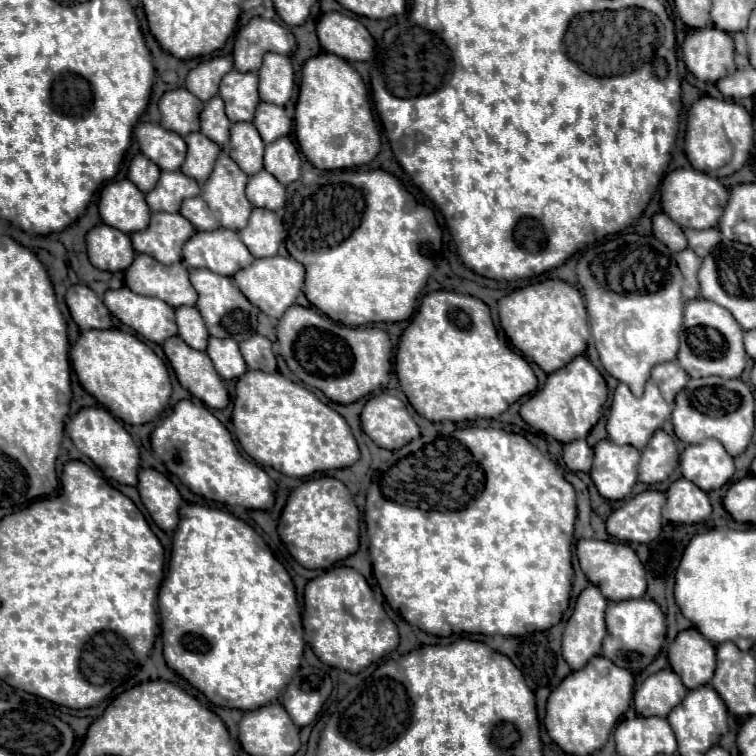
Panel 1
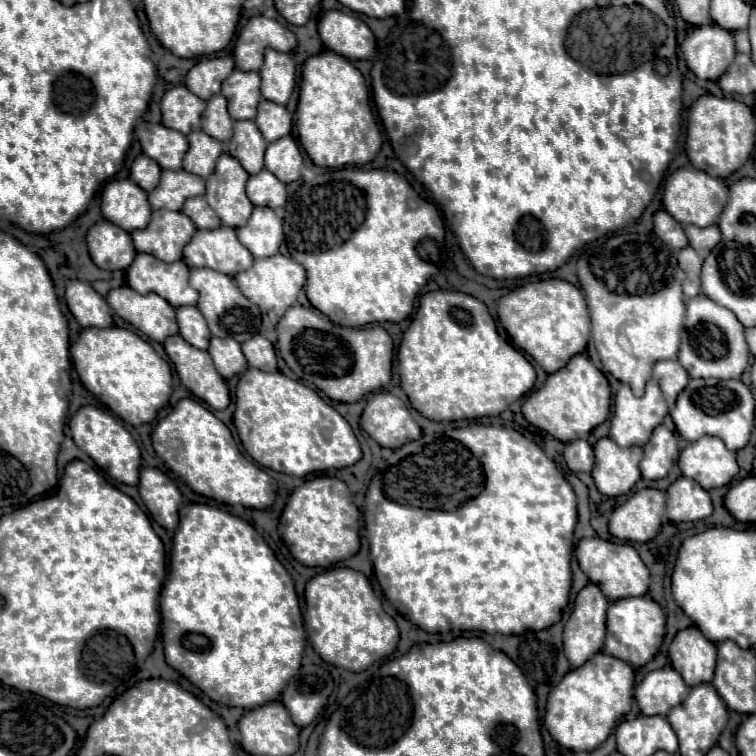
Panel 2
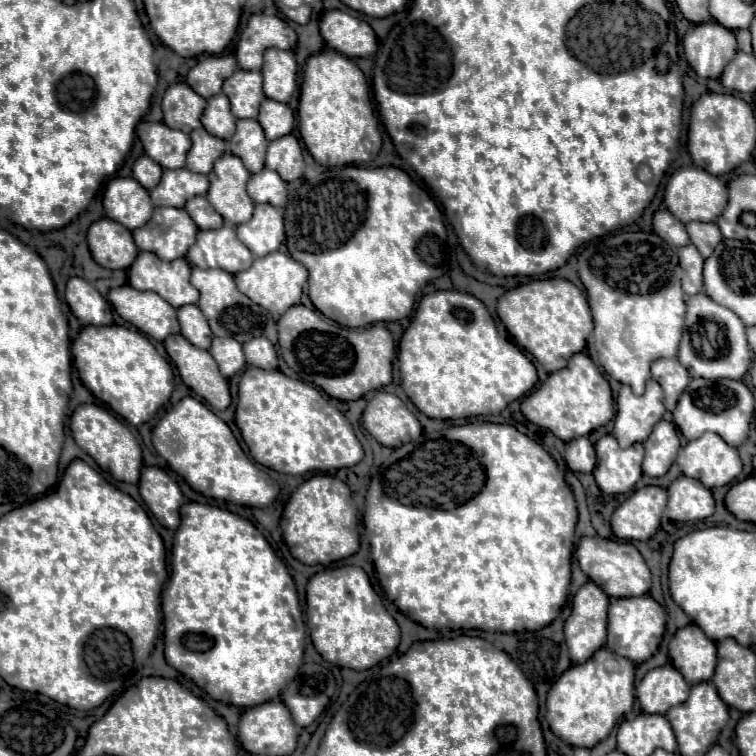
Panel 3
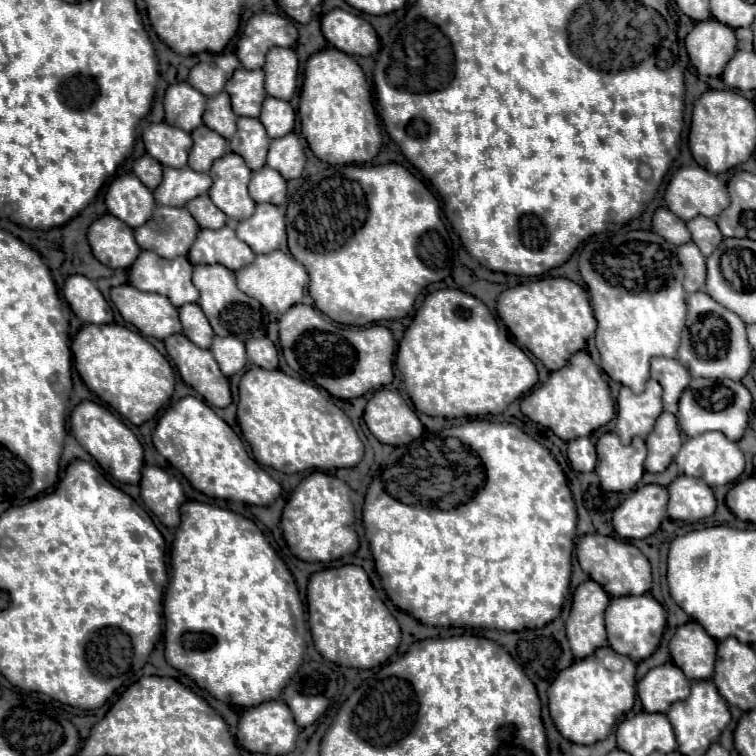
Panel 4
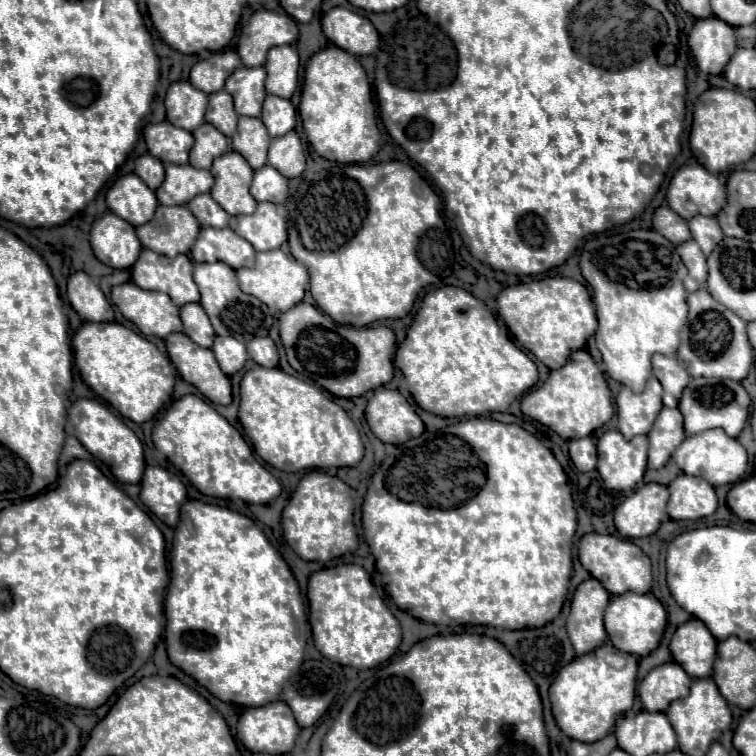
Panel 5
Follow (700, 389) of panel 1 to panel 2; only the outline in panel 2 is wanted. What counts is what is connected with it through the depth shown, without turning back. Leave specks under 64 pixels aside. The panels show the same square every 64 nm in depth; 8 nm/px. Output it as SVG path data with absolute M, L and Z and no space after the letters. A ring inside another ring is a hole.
M690 380L688 386L680 392L676 408L670 414L676 426L676 432L688 440L696 442L702 436L716 436L724 440L726 448L732 452L742 450L754 428L754 396L742 380Z

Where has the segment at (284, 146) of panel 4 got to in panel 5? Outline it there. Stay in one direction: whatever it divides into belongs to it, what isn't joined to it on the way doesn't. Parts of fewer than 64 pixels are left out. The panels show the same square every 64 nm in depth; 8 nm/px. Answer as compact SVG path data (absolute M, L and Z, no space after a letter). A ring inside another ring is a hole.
M288 132L280 138L272 138L268 150L268 164L274 166L286 178L296 178L304 172L306 156L296 132Z

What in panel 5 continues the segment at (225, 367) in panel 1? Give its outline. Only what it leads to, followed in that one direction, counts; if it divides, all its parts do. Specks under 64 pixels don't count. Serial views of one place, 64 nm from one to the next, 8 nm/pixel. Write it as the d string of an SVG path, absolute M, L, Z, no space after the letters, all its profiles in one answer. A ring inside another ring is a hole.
M216 336L212 352L214 352L214 356L216 356L216 360L226 376L232 376L238 370L242 370L246 360L248 360L244 342L236 340L234 336L224 336L224 338Z

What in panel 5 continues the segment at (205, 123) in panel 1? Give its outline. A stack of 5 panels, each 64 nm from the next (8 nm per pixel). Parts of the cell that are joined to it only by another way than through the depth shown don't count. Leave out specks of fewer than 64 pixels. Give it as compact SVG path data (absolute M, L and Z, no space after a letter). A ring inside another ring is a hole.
M224 90L212 94L204 120L214 128L218 128L220 132L224 132L224 136L232 136L236 132L236 122L238 122L232 96L228 96L228 92Z

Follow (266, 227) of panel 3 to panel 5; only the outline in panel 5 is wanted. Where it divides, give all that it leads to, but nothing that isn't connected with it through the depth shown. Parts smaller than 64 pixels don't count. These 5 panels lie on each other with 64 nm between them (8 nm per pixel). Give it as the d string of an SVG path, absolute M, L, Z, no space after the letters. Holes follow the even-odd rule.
M258 204L254 214L236 218L236 234L252 244L256 252L276 250L286 242L286 220L276 204Z

